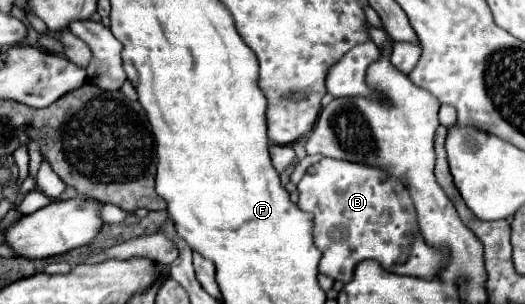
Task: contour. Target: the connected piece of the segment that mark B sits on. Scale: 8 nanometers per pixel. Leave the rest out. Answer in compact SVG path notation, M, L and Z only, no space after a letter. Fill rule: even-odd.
M322 158L306 170L298 184L298 194L298 208L314 216L312 236L322 252L318 264L320 274L346 284L352 280L354 266L372 258L378 260L384 270L430 280L436 278L444 266L444 252L424 244L418 232L408 190L398 178L384 174L384 170Z

